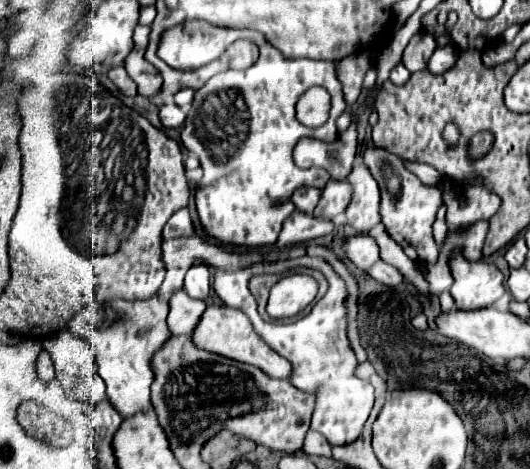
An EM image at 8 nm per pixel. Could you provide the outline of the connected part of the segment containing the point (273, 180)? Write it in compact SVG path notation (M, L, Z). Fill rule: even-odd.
M216 27L214 31L200 33L204 39L252 39L260 47L258 61L248 67L248 71L226 71L212 77L202 89L196 91L192 107L186 115L184 129L182 129L182 143L188 151L196 153L200 159L200 165L204 169L204 177L198 183L196 189L196 209L200 215L200 221L204 229L220 239L224 245L242 245L246 249L256 249L262 245L274 245L278 239L278 233L282 229L284 219L294 211L294 205L290 203L290 197L296 187L312 185L312 187L324 187L330 179L328 171L322 171L318 167L310 169L298 169L292 161L292 149L300 137L312 137L320 141L334 141L338 137L338 131L334 131L338 115L344 113L346 103L342 95L342 85L336 77L336 65L334 61L324 59L286 59L280 55L280 51L264 39L262 33L250 31L250 29L226 29ZM320 85L326 91L330 91L332 97L332 109L330 117L322 127L304 127L296 119L296 101L298 97L314 87Z

